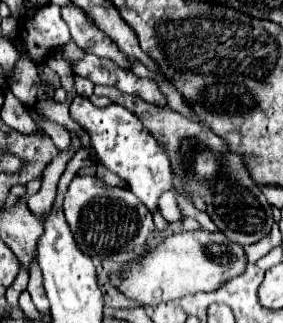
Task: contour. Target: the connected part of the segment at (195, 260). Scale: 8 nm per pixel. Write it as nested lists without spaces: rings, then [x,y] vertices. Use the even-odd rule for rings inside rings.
[[[182,232],[162,240],[156,250],[140,258],[140,264],[126,272],[112,274],[112,284],[118,286],[128,298],[134,298],[144,306],[158,306],[166,300],[180,300],[198,292],[214,292],[220,284],[224,284],[224,280],[240,276],[246,264],[248,260],[244,248],[226,240],[222,232]]]

